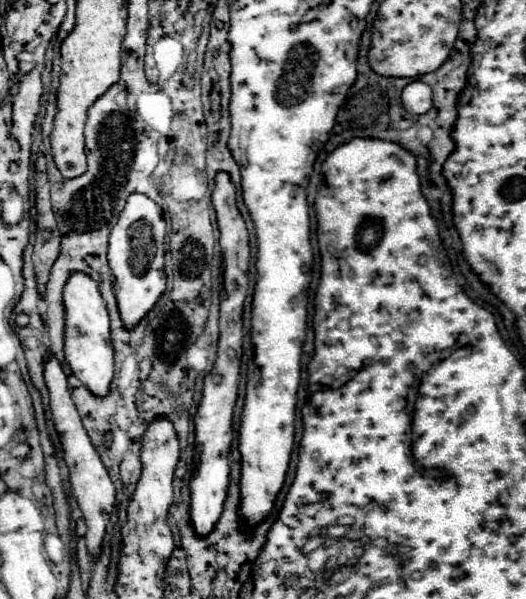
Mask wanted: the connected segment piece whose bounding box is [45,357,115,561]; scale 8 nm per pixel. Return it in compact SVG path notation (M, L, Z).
M49 357L45 363L45 383L47 383L49 395L51 395L49 405L51 405L51 413L53 413L53 423L55 423L55 429L59 431L59 439L63 445L63 457L65 457L65 463L67 463L69 473L71 473L73 497L77 499L79 509L83 511L83 519L87 523L87 533L85 533L87 551L91 555L91 561L97 561L101 555L105 527L107 527L109 517L111 517L113 507L115 507L115 485L113 485L105 465L101 463L83 423L81 423L81 417L75 409L75 403L71 401L71 395L69 395L65 373L63 373L59 361L55 361L55 357Z

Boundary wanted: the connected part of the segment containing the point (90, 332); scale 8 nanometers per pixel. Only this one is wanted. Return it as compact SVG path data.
M75 273L69 277L63 289L65 309L67 309L67 333L65 333L65 359L73 375L97 397L109 395L113 381L113 345L109 333L109 313L105 301L99 293L97 283L85 273Z

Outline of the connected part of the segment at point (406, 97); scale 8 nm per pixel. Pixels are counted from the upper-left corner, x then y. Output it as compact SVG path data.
M413 81L403 89L401 99L403 99L403 107L409 113L423 115L431 107L431 87L423 81Z

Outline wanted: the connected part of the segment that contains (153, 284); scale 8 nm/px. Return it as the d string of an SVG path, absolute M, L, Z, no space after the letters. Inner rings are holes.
M131 193L117 225L109 235L109 267L115 277L115 297L125 327L135 327L165 291L165 233L167 225L161 207L143 193Z

